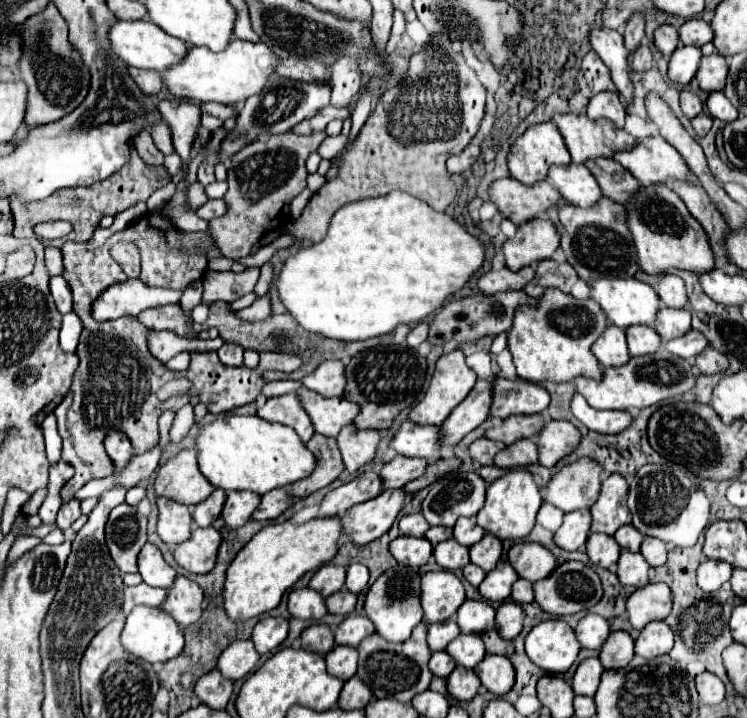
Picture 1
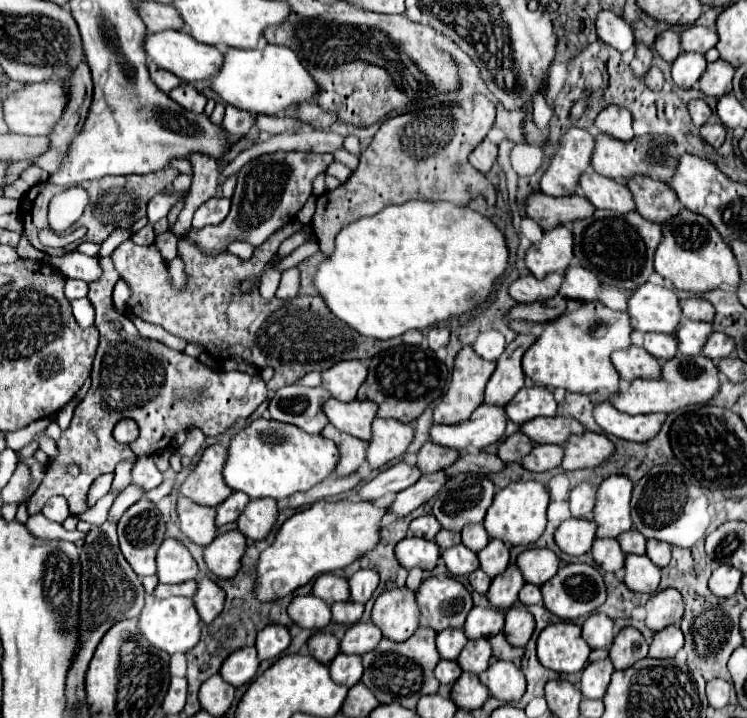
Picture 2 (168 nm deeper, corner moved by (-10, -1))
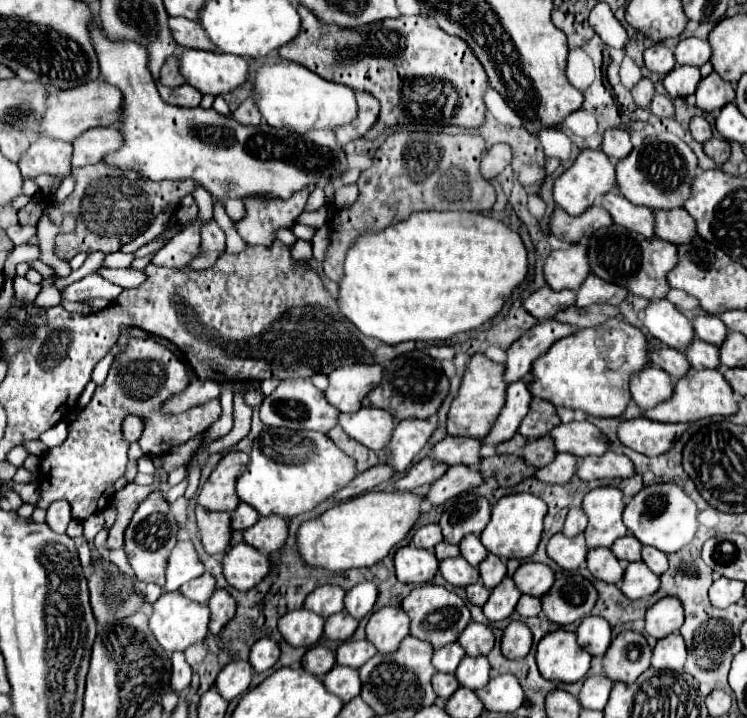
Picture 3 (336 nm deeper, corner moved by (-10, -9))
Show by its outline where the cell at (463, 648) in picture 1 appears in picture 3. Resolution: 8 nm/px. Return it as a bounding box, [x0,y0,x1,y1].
[455,657,489,691]

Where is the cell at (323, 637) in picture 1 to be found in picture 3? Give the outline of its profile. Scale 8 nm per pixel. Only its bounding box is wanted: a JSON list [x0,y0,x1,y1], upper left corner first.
[303,645,335,677]

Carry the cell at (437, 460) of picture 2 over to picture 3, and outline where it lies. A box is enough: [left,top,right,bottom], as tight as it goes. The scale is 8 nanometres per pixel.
[433,437,481,467]

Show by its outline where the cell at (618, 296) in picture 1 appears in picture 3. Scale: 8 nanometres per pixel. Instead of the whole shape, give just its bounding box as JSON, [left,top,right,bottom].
[643,299,695,351]

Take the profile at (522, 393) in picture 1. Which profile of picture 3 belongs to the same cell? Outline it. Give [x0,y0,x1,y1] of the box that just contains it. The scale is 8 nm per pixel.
[519,399,561,441]

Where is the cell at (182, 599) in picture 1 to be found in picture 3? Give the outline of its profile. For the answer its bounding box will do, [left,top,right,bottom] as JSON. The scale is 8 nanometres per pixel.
[207,589,235,635]

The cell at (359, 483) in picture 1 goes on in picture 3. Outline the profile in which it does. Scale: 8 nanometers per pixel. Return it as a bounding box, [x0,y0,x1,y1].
[395,457,449,491]

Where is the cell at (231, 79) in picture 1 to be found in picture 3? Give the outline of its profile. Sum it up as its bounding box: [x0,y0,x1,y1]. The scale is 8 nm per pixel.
[253,61,357,131]

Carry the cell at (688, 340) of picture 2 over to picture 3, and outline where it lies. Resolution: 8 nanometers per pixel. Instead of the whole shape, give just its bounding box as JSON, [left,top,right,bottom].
[687,339,719,371]

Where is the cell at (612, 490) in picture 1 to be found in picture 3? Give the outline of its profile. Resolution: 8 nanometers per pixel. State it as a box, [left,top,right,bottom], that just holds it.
[583,487,627,547]

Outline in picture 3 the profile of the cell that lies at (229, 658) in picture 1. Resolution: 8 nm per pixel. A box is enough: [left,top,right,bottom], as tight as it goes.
[215,661,253,701]

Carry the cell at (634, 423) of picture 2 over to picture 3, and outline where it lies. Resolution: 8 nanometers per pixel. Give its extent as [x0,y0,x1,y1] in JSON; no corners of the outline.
[617,417,689,457]

